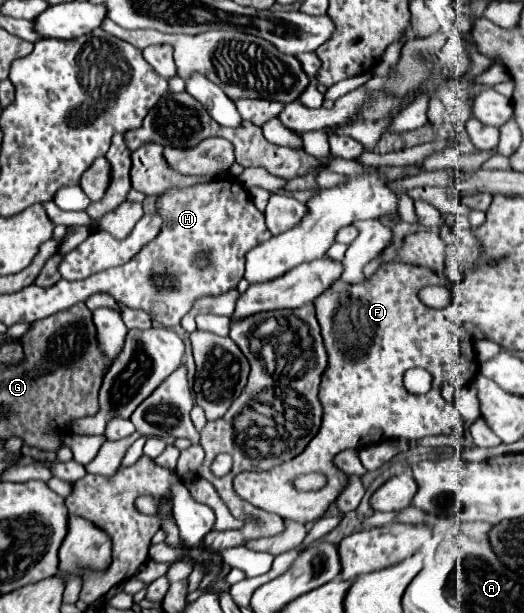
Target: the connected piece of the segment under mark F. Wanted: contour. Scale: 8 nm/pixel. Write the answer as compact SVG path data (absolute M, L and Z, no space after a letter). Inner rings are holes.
M384 262L370 278L364 278L362 282L356 282L356 284L346 284L346 282L342 282L342 280L338 278L336 284L332 284L324 294L320 294L320 296L316 298L316 302L314 302L314 306L316 306L316 318L318 318L318 322L320 322L324 346L326 346L326 352L328 352L328 368L326 368L326 372L322 374L322 384L320 384L320 404L322 404L322 408L324 408L322 426L320 426L318 434L314 436L314 440L310 440L310 444L304 448L304 452L298 454L296 458L292 458L292 460L288 460L288 462L282 462L282 464L278 464L276 468L270 468L270 470L262 470L262 472L242 472L242 474L238 474L238 476L234 478L234 488L236 488L238 496L242 496L242 498L248 500L250 504L254 504L254 506L258 506L258 508L262 508L262 510L266 510L266 512L274 512L274 514L278 514L278 516L282 516L282 518L292 518L292 520L298 520L298 522L304 522L304 524L306 524L306 522L318 520L318 518L326 512L326 508L336 500L340 488L344 486L346 474L340 472L340 470L336 470L336 468L332 466L332 458L334 458L338 452L342 452L342 450L346 450L346 448L362 448L362 446L372 446L372 444L388 442L388 440L392 440L392 438L416 438L416 440L418 440L418 438L424 438L424 436L436 436L439 434L453 434L456 438L462 438L462 436L464 436L464 421L454 404L448 403L443 399L441 390L444 384L452 384L454 388L460 388L460 386L468 386L468 384L472 382L472 378L474 378L474 374L476 374L476 368L472 368L472 364L464 364L464 358L468 356L466 350L470 350L470 344L472 344L472 342L470 342L472 336L468 334L468 338L462 338L462 334L464 334L466 330L464 330L464 326L462 326L464 322L462 322L462 318L460 318L458 324L456 324L456 344L458 344L458 348L452 348L452 340L448 340L448 336L450 336L448 320L446 320L446 310L448 310L448 308L428 308L428 306L418 298L418 292L420 292L424 286L428 286L428 284L448 284L448 278L446 278L446 274L438 274L438 272L434 272L434 270L426 268L426 266L414 266L414 264L404 264L404 262ZM310 472L320 472L320 474L324 474L324 476L326 476L326 486L320 488L318 492L300 492L300 490L296 490L296 488L294 488L294 480L300 478L300 476L304 476L304 474L310 474Z

